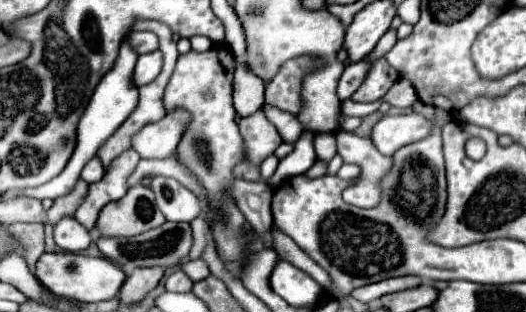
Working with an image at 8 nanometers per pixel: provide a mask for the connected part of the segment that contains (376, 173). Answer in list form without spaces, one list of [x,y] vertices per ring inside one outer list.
[[[340,130],[336,138],[344,164],[360,166],[358,180],[342,192],[342,198],[358,208],[378,206],[382,200],[382,180],[392,168],[392,156],[382,156],[370,138],[360,138],[346,130]]]

